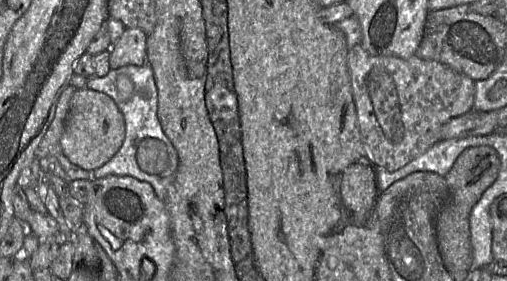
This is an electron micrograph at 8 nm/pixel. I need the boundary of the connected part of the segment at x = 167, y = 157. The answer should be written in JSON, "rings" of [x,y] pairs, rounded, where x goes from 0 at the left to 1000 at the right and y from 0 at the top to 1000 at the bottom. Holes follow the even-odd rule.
{"rings":[[[290,217],[278,235],[250,231],[219,246],[209,270],[179,274],[172,299],[176,317],[209,331],[227,356],[245,413],[249,456],[241,520],[213,577],[183,609],[185,633],[219,623],[264,630],[298,655],[306,690],[327,722],[333,669],[351,609],[353,559],[312,416],[312,317],[298,228]],[[239,263],[254,270],[264,295],[262,338],[252,356],[243,356],[231,317],[229,281]]]}

